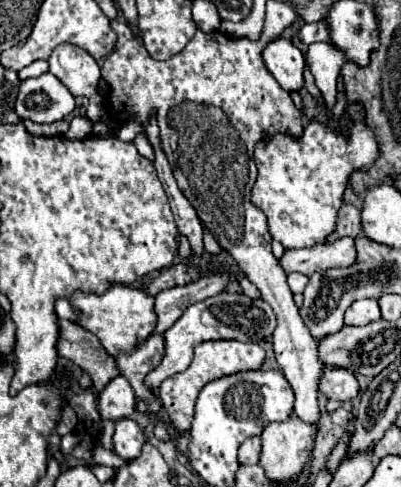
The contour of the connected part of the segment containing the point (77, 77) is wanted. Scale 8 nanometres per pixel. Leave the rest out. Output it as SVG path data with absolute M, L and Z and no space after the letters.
M61 44L49 58L49 72L55 74L73 96L87 96L89 107L86 116L93 122L100 120L108 103L97 93L101 80L101 68L91 54L73 44Z

